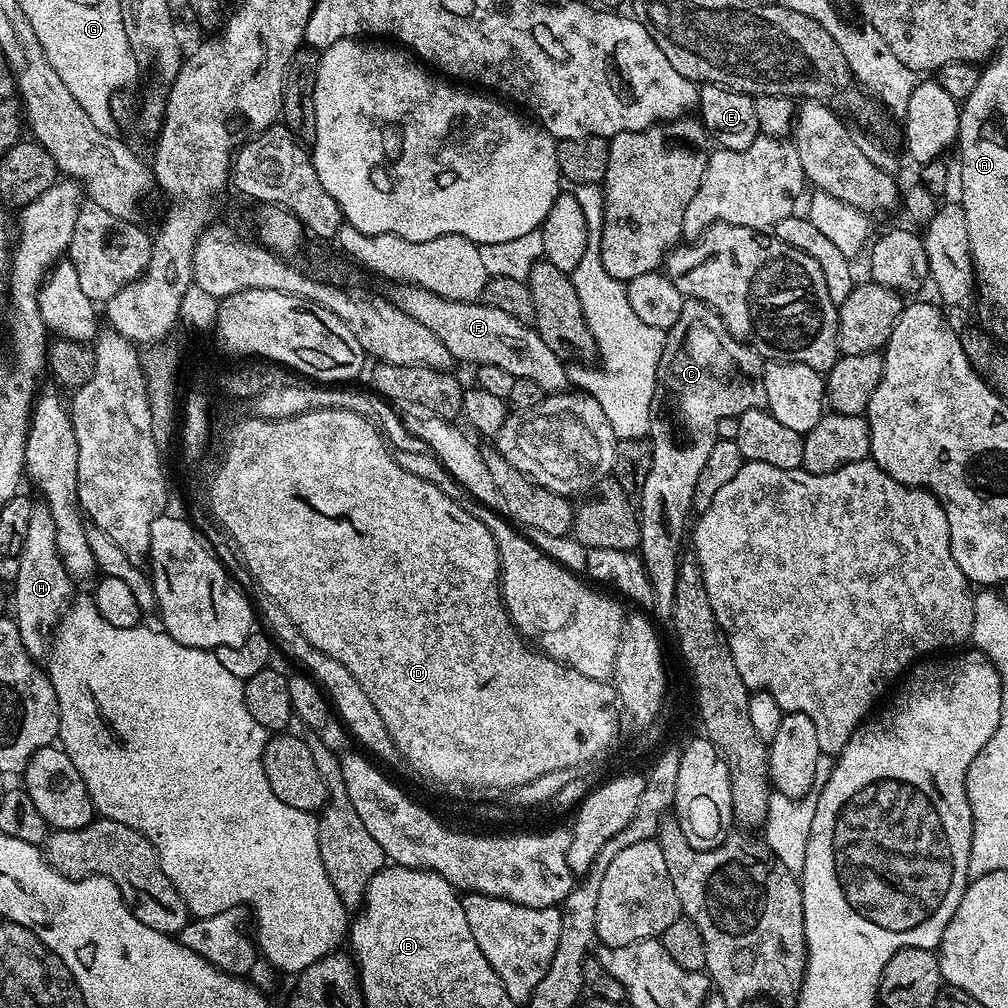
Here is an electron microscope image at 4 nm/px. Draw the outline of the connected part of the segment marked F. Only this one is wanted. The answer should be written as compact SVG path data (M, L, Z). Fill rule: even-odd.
M404 286L399 290L398 307L436 334L449 350L453 361L465 360L469 366L499 366L518 380L538 382L538 386L546 394L563 392L569 387L565 361L560 360L558 354L554 354L554 350L546 346L546 342L542 342L535 327L518 322L518 318L510 318L510 314L483 302L447 300L430 290L411 286Z

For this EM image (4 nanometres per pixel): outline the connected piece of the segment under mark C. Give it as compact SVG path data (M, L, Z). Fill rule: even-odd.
M691 298L685 299L682 306L682 314L678 314L678 320L674 322L674 326L665 335L664 345L662 346L662 354L658 362L658 374L656 375L656 393L652 399L652 409L650 410L650 418L648 419L648 435L647 439L652 445L652 461L650 462L650 474L646 474L646 486L642 486L638 497L638 555L640 561L644 564L644 570L648 575L650 586L654 592L656 603L654 612L664 619L664 622L671 621L672 607L674 606L674 590L676 589L676 569L678 567L678 555L680 550L680 535L684 532L684 519L687 518L688 512L693 511L692 495L694 494L694 486L698 482L698 474L702 474L702 466L704 459L710 454L714 443L714 433L716 424L722 418L727 416L738 417L746 410L751 408L764 408L764 366L765 361L761 360L755 352L746 344L735 340L720 321L720 317L712 311L711 308L701 304L700 301Z

